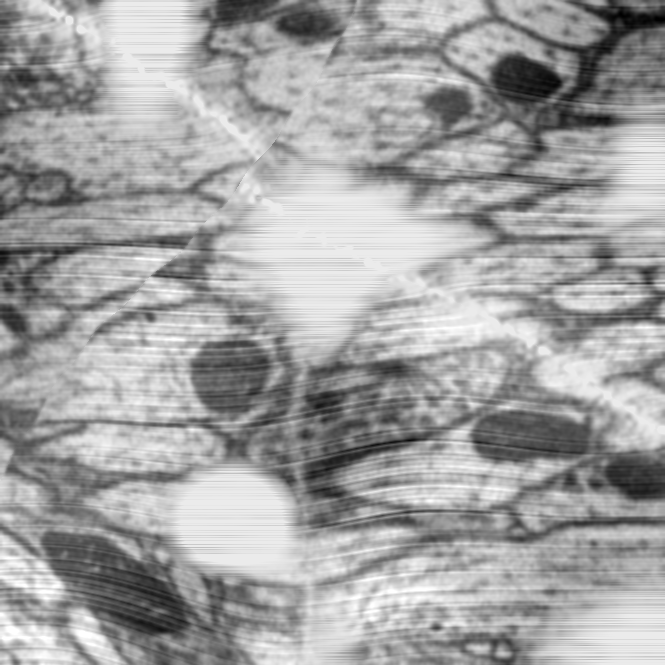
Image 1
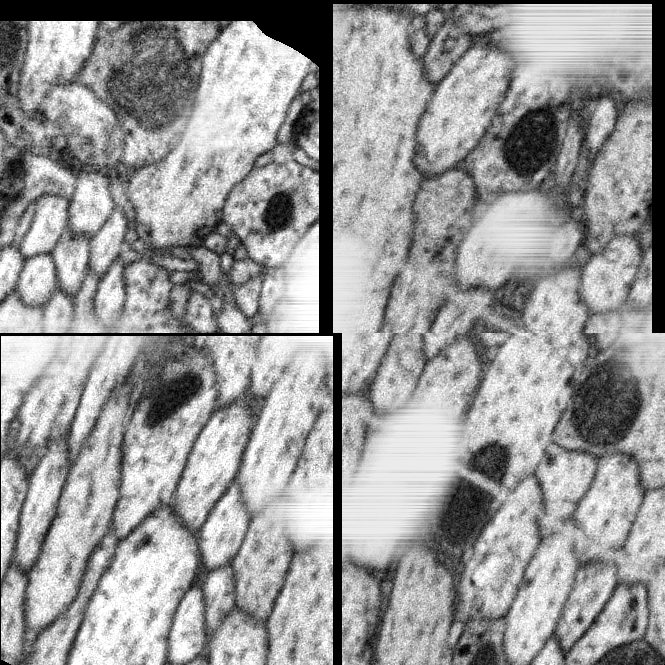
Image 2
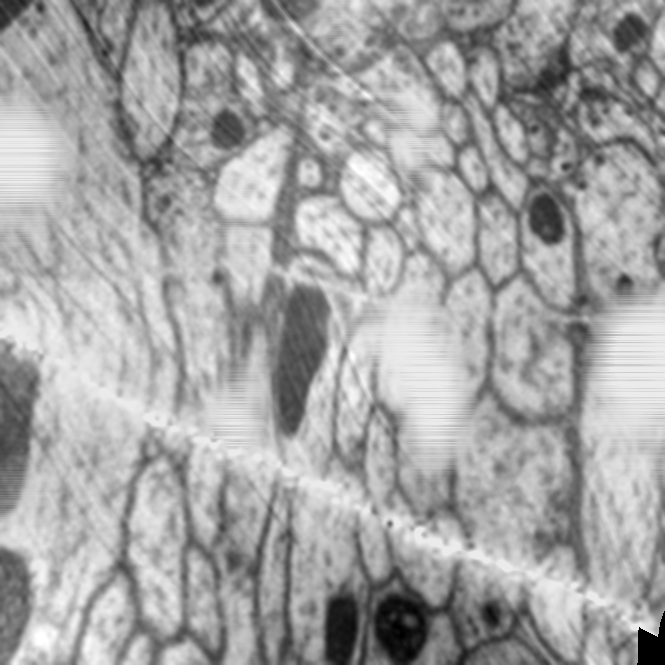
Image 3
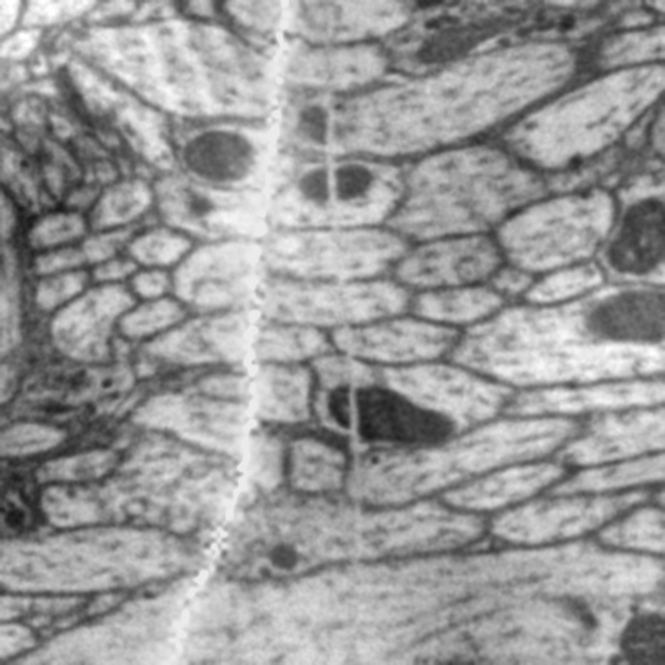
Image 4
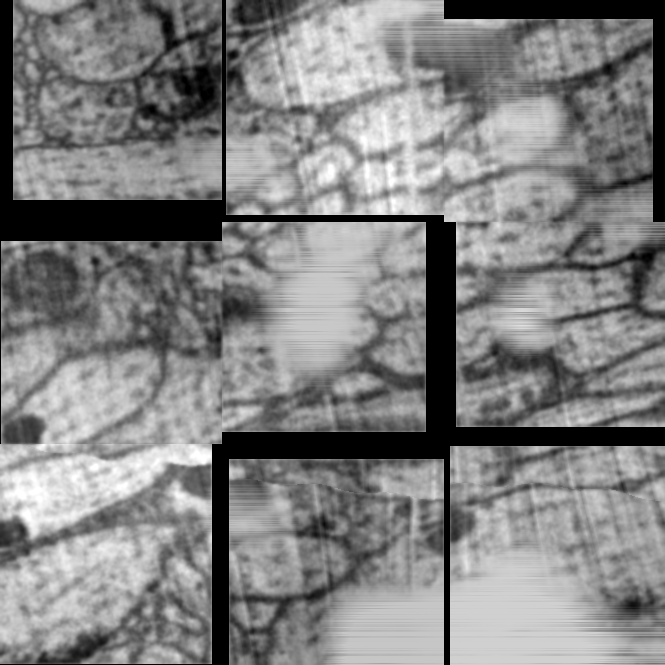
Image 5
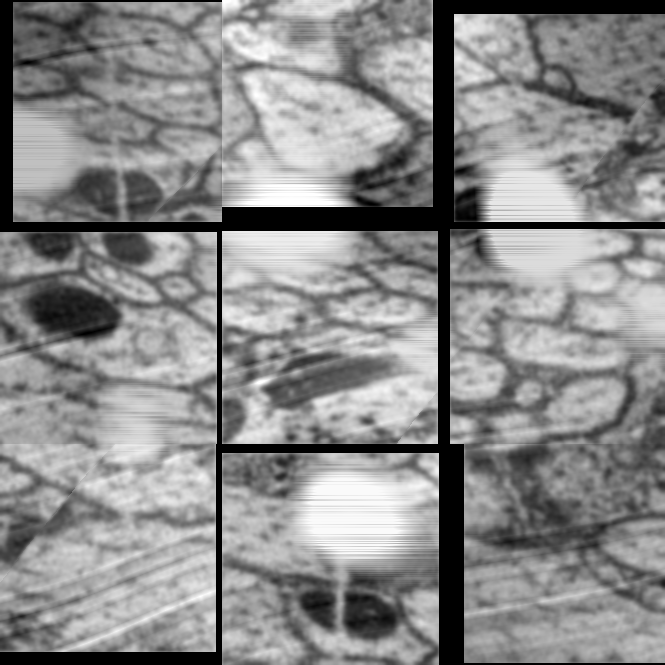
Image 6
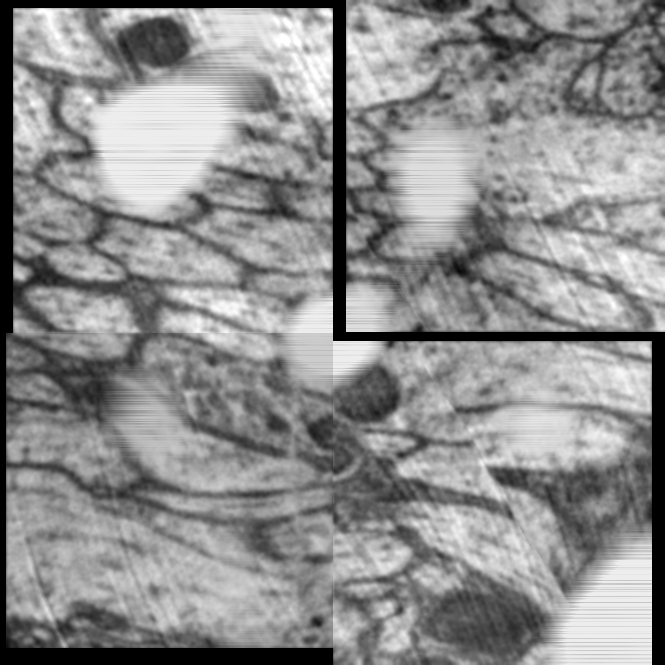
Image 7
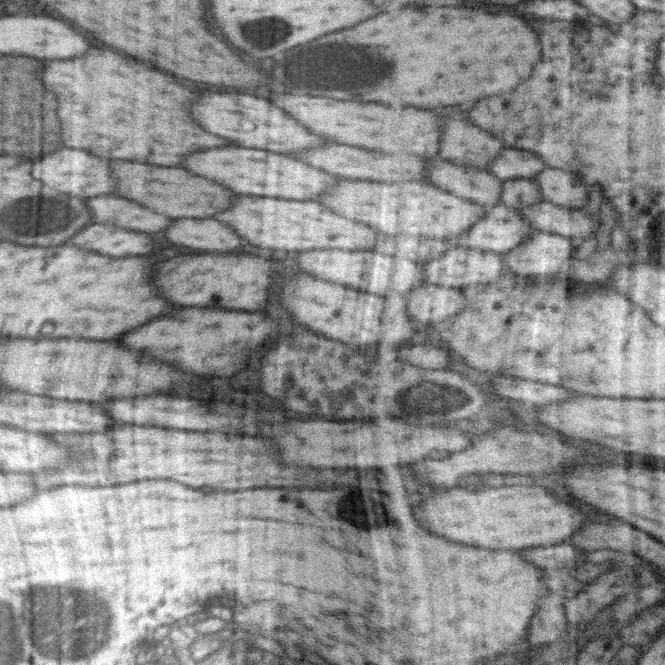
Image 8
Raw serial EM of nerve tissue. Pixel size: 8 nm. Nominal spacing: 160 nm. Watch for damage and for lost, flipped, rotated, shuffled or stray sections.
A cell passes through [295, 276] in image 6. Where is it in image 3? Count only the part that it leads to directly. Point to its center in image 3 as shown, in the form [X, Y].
[202, 623]

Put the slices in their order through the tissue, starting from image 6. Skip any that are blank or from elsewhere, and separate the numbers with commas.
6, 4, 3, 2, 5, 8, 7, 1

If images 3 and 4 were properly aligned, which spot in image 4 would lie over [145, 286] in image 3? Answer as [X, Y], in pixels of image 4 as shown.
[366, 575]

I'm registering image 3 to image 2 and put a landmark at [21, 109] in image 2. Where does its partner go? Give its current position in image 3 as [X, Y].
[345, 43]

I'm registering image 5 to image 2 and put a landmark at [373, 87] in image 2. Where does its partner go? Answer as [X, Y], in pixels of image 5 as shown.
[285, 655]

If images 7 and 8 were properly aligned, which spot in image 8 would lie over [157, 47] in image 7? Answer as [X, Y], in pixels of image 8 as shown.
[251, 42]

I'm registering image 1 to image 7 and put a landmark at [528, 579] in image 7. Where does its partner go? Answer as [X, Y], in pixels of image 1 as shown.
[72, 520]

